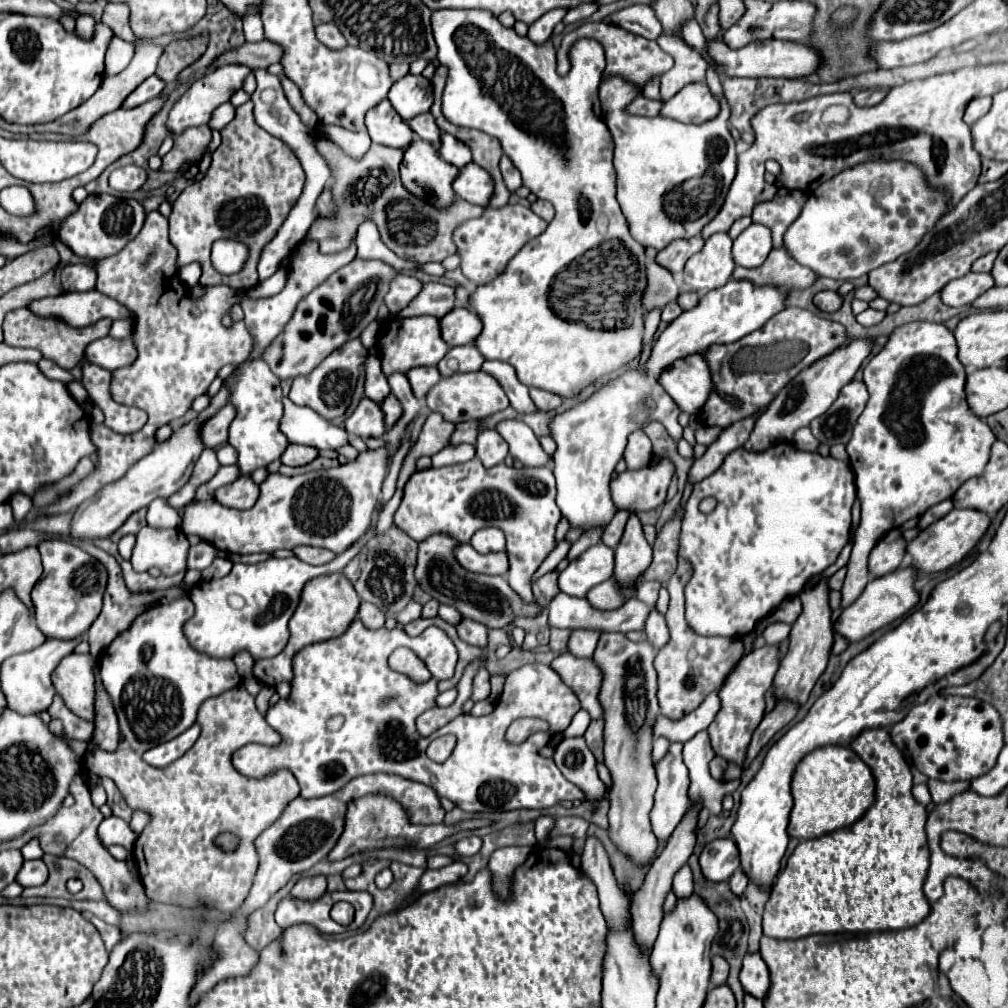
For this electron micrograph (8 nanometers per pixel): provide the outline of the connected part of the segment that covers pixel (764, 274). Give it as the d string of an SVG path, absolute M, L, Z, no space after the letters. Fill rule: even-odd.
M772 249L768 259L756 267L756 269L746 269L746 267L736 267L732 277L736 279L752 279L758 285L772 283L780 289L806 289L814 283L816 273L810 271L808 267L796 263L786 249Z

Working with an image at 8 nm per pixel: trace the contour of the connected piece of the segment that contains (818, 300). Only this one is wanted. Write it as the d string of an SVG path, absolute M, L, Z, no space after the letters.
M820 291L820 293L816 293L816 297L814 297L814 303L816 303L816 307L820 309L820 311L828 311L828 313L832 313L832 311L838 311L840 307L842 307L842 295L838 293L838 291Z

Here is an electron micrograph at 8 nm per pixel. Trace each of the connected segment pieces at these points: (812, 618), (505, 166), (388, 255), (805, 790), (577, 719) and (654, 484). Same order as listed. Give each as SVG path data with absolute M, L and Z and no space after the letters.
M820 579L810 593L800 593L800 601L802 601L802 613L796 619L796 623L792 625L790 631L790 649L788 655L782 659L780 669L776 673L776 697L782 699L790 699L796 703L806 703L812 687L816 685L818 677L824 673L830 653L832 653L832 645L834 645L834 633L832 633L832 609L830 609L830 587L828 587L828 579Z
M502 155L500 159L500 171L502 171L502 177L504 177L504 183L510 191L516 191L520 185L522 185L522 177L520 177L520 171L514 167L514 163L510 161L510 157Z
M366 219L364 223L360 223L356 245L358 245L358 257L362 257L362 259L382 259L384 263L394 265L396 270L418 270L417 262L399 258L380 241L380 233L372 219Z
M828 745L812 751L798 765L792 795L794 807L788 833L796 839L814 839L856 823L876 801L876 781L870 767L850 747Z
M580 709L580 711L574 715L570 727L564 731L564 737L568 737L568 735L582 735L582 733L586 731L588 723L590 723L590 713L588 713L586 709Z
M668 457L654 467L640 471L624 471L610 481L610 493L618 509L630 509L634 513L664 505L674 465Z

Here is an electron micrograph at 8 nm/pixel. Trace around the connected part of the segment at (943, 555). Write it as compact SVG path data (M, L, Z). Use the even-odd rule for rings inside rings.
M952 509L946 517L922 529L918 537L906 545L906 553L910 555L910 567L914 567L918 573L936 573L948 569L950 565L958 563L980 541L988 525L990 525L988 515L970 509Z

